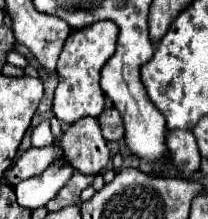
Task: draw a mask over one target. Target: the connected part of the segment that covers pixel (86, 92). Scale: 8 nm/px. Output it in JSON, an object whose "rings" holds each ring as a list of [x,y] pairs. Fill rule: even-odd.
{"rings":[[[96,22],[92,26],[74,30],[64,42],[58,58],[58,88],[54,94],[52,112],[60,122],[74,124],[84,116],[94,116],[104,110],[104,92],[100,88],[100,68],[112,58],[118,40],[118,26],[112,22]]]}

